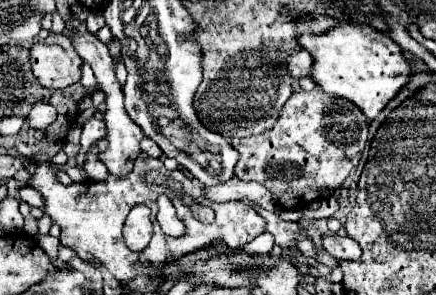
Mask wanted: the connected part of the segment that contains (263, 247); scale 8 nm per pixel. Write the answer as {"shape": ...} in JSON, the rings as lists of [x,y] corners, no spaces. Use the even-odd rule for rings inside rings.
{"shape":[[[263,232],[252,242],[246,244],[242,250],[251,254],[266,254],[271,252],[274,243],[274,237],[268,232]]]}

